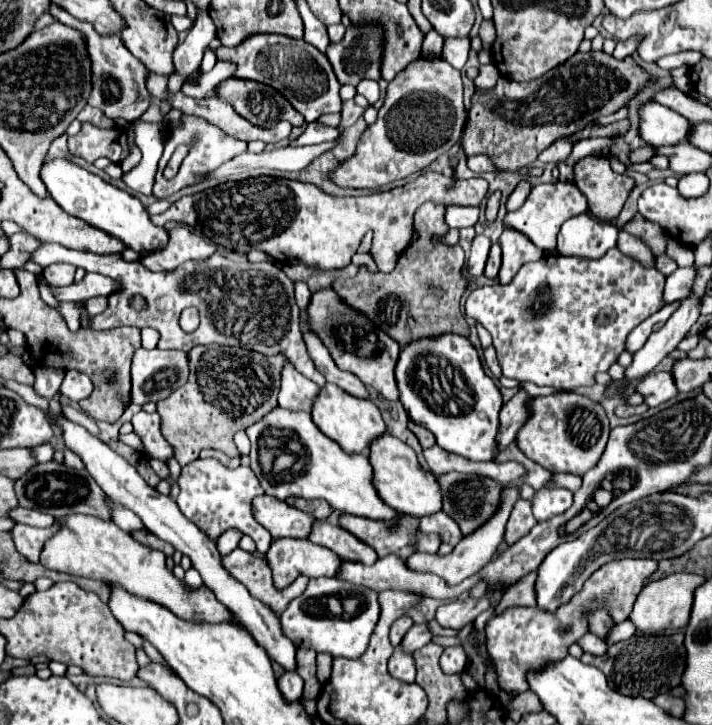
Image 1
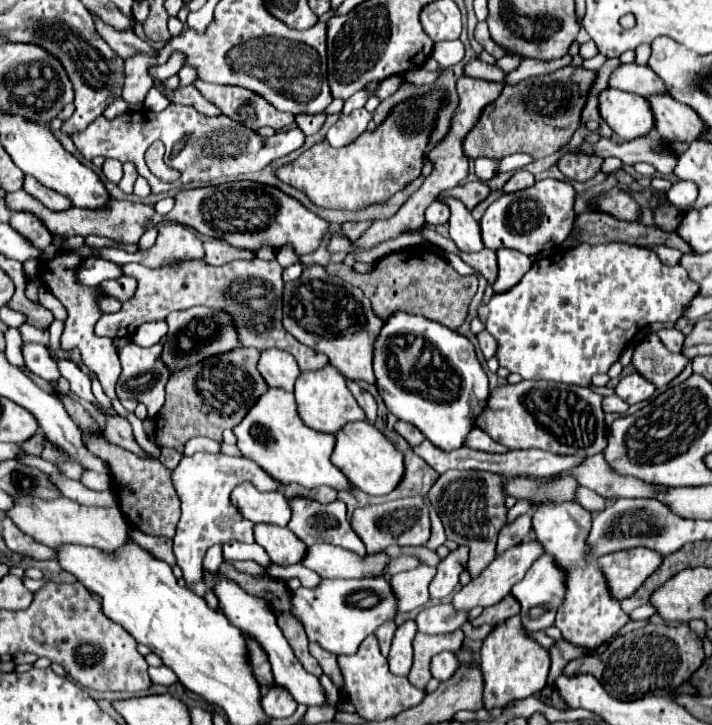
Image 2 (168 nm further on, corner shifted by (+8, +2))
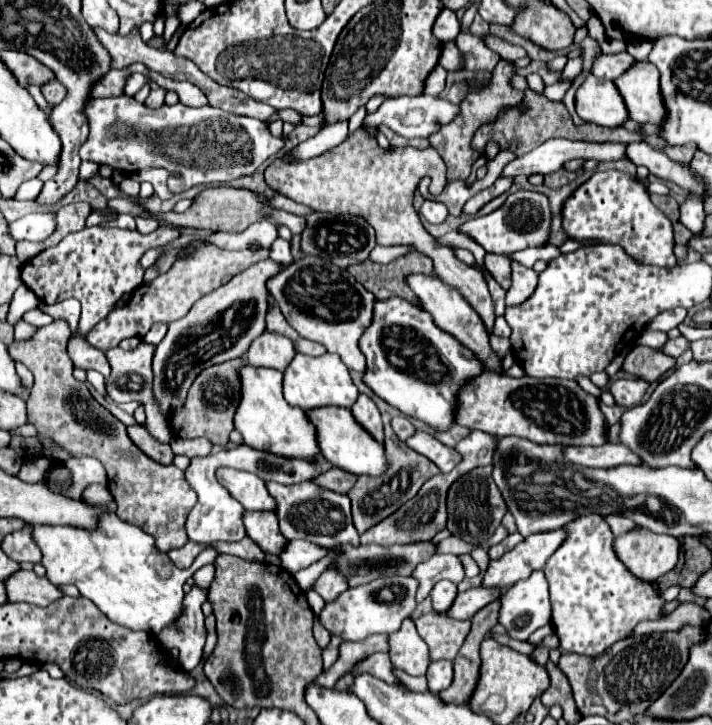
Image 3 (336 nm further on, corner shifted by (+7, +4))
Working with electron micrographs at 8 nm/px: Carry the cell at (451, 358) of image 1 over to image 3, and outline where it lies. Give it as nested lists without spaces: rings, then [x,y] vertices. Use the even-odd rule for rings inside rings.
[[[402,298],[374,304],[374,320],[360,338],[360,350],[368,362],[364,382],[370,390],[404,416],[418,418],[438,432],[446,432],[456,422],[460,388],[484,372],[474,352],[442,332],[424,308]]]

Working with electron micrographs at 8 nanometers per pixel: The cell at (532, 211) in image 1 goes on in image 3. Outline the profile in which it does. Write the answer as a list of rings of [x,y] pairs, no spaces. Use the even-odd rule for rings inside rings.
[[[516,190],[508,194],[506,202],[496,208],[494,212],[482,216],[482,218],[472,218],[462,224],[462,230],[472,236],[486,252],[502,254],[502,256],[512,256],[520,250],[526,248],[538,248],[548,244],[550,238],[550,222],[552,222],[552,212],[550,212],[550,200],[546,194],[536,192],[536,190]]]

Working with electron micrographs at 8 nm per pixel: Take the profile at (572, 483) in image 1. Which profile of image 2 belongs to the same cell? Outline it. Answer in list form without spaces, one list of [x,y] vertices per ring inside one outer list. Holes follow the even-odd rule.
[[[581,486],[581,488],[579,488],[577,502],[579,502],[583,508],[587,508],[589,512],[593,512],[593,514],[599,514],[599,512],[607,506],[607,502],[605,502],[605,498],[603,498],[603,496],[595,494],[593,490],[589,490],[589,488],[585,488],[585,486]]]

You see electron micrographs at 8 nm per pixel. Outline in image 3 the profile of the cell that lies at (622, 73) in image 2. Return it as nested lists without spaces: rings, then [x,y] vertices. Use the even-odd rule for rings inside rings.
[[[622,52],[622,54],[614,54],[614,56],[598,56],[598,60],[594,62],[594,68],[592,68],[592,74],[598,76],[598,78],[604,78],[604,80],[616,80],[618,76],[622,76],[624,72],[628,72],[632,66],[636,64],[636,60],[628,54],[628,52]]]

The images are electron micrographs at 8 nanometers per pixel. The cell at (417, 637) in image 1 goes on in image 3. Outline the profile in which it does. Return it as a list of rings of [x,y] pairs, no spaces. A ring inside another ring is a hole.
[[[470,588],[456,596],[454,604],[444,612],[444,616],[450,616],[452,620],[470,620],[478,610],[482,610],[486,604],[496,600],[500,596],[498,590],[490,588]]]

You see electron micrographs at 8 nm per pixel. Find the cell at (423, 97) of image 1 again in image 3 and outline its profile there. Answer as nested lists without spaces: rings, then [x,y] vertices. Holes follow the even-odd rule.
[[[364,128],[350,132],[342,144],[338,144],[332,150],[326,150],[320,156],[308,160],[288,160],[284,156],[278,156],[266,168],[268,186],[292,198],[294,202],[310,206],[318,212],[360,216],[376,230],[378,244],[382,246],[412,244],[418,252],[430,256],[434,260],[436,274],[468,300],[468,304],[482,318],[486,330],[490,330],[496,316],[482,272],[460,262],[454,256],[452,248],[438,246],[422,226],[412,206],[412,196],[418,188],[418,182],[424,176],[432,176],[434,188],[446,186],[446,166],[434,150],[418,150],[410,146],[406,148],[390,146],[384,150]]]

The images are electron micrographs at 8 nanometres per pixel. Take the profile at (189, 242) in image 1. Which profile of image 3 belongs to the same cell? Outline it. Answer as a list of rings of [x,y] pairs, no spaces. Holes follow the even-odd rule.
[[[162,224],[156,232],[148,236],[132,230],[92,226],[66,236],[60,244],[40,252],[30,262],[26,262],[22,270],[22,280],[41,301],[54,304],[57,301],[76,298],[82,304],[78,332],[72,334],[72,338],[68,340],[68,356],[72,358],[74,366],[84,370],[98,370],[104,378],[110,376],[110,366],[104,350],[92,348],[92,344],[86,340],[86,332],[90,332],[94,324],[98,324],[114,310],[114,304],[122,298],[122,294],[130,294],[134,292],[134,288],[138,288],[138,284],[142,284],[144,270],[138,270],[136,266],[140,256],[146,250],[162,248],[174,242],[176,238],[180,238],[180,230],[166,224]]]

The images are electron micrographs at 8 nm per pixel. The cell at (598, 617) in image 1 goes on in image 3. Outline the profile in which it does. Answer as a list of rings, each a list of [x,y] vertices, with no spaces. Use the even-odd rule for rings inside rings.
[[[598,514],[578,516],[564,526],[566,540],[544,566],[550,584],[552,626],[564,652],[598,656],[614,642],[626,638],[640,620],[662,618],[662,600],[652,584],[630,576],[614,556],[614,534]]]

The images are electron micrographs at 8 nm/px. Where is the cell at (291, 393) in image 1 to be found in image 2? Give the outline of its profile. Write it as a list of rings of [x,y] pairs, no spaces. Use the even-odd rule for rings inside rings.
[[[269,348],[261,352],[257,370],[269,386],[283,388],[287,392],[293,392],[293,384],[299,376],[299,366],[295,358],[285,350],[277,350],[277,348]]]

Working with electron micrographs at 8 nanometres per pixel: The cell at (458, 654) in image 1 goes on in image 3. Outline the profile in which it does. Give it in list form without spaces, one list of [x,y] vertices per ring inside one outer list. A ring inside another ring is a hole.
[[[436,660],[428,666],[426,672],[430,692],[440,692],[452,684],[452,662],[450,660]]]

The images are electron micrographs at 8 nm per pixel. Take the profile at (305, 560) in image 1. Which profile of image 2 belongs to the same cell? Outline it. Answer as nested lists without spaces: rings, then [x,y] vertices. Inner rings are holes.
[[[255,524],[253,534],[255,542],[263,546],[265,552],[271,556],[271,560],[279,566],[297,564],[305,556],[305,544],[287,528]]]

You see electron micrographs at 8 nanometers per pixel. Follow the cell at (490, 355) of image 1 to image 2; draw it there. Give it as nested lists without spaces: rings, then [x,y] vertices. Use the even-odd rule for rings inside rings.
[[[487,330],[479,332],[477,338],[479,338],[479,346],[481,346],[481,352],[485,354],[485,358],[487,358],[487,360],[493,358],[495,352],[497,352],[497,340],[495,340]]]

